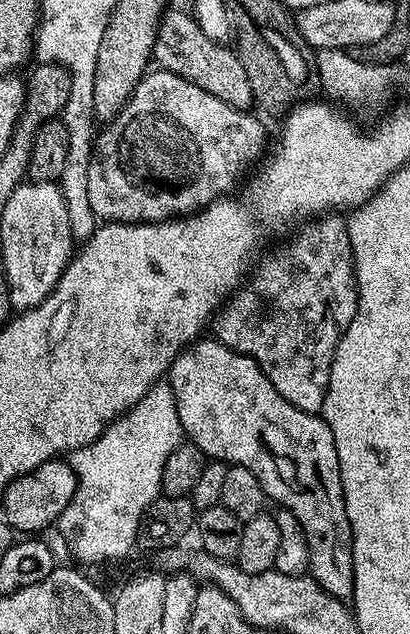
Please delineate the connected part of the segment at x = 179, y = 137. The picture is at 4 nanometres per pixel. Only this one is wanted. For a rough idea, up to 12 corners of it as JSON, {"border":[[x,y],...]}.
{"border":[[148,70],[98,132],[96,220],[230,196],[264,120]]}

